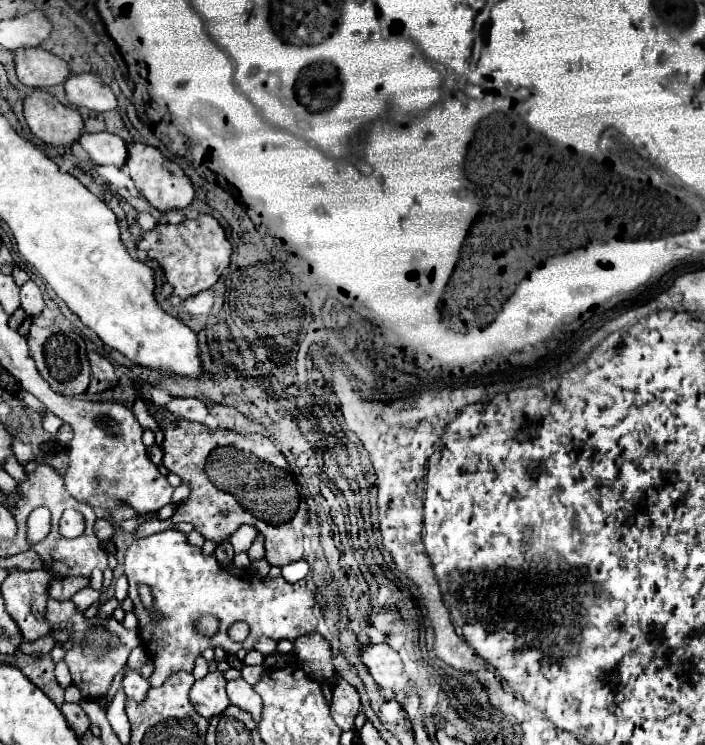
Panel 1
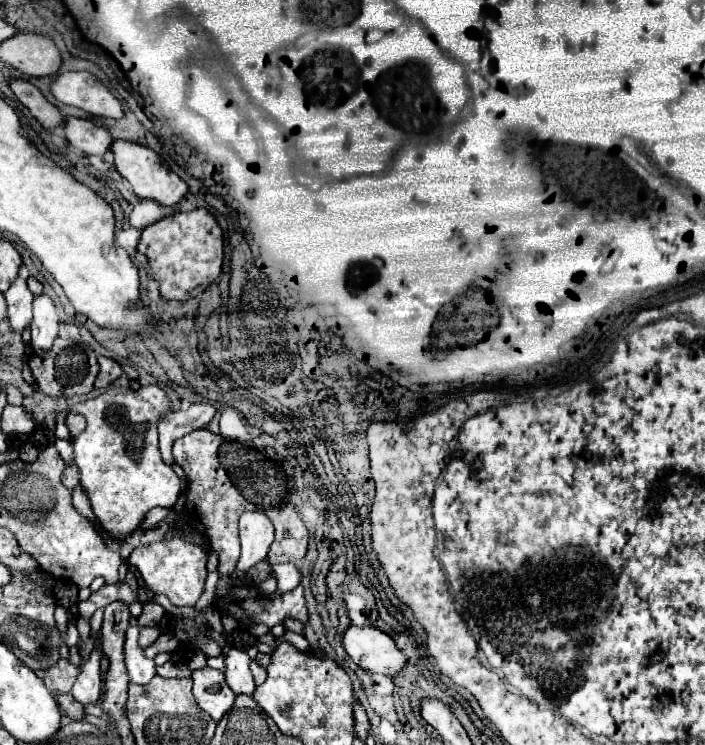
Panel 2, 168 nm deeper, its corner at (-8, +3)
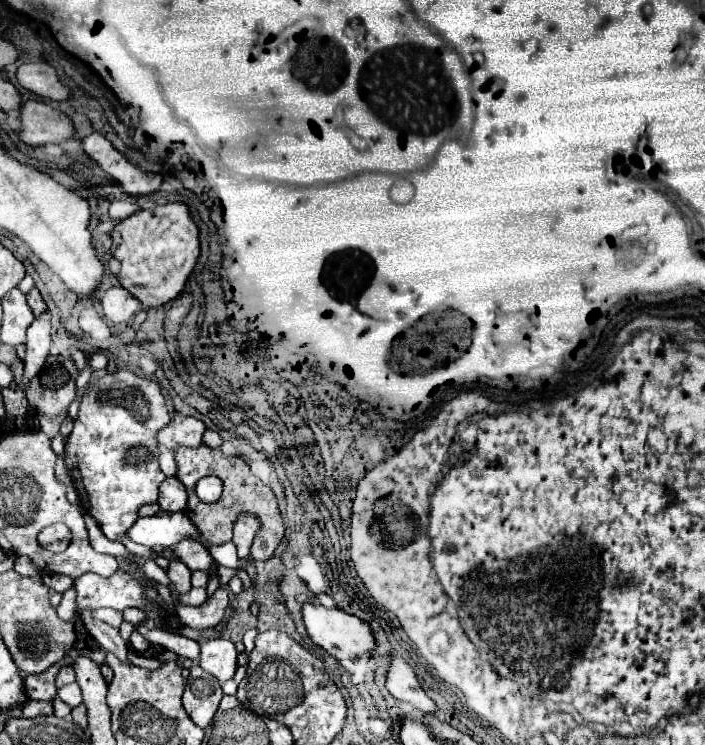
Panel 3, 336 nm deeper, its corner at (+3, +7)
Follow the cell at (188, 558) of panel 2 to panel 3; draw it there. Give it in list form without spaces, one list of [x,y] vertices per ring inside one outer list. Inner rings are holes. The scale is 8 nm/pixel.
[[[171,558],[169,566],[165,568],[165,572],[167,572],[167,576],[169,576],[169,580],[171,580],[171,584],[173,584],[173,588],[175,588],[177,594],[187,594],[191,590],[192,572],[181,560]]]

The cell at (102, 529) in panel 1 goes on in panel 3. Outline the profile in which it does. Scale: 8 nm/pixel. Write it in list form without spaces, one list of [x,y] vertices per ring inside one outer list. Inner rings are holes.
[[[65,656],[61,662],[53,664],[51,668],[47,668],[41,674],[31,674],[25,678],[25,692],[29,694],[31,700],[55,700],[57,698],[57,686],[55,686],[55,676],[59,672],[61,666],[69,666],[73,664],[74,659],[71,656]],[[69,658],[69,660],[65,660]]]

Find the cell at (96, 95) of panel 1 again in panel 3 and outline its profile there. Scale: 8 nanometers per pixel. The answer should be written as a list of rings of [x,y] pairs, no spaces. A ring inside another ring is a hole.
[[[47,62],[21,64],[17,70],[17,80],[23,88],[31,90],[33,94],[37,94],[41,98],[63,102],[73,96],[73,90],[61,82],[55,68]]]

